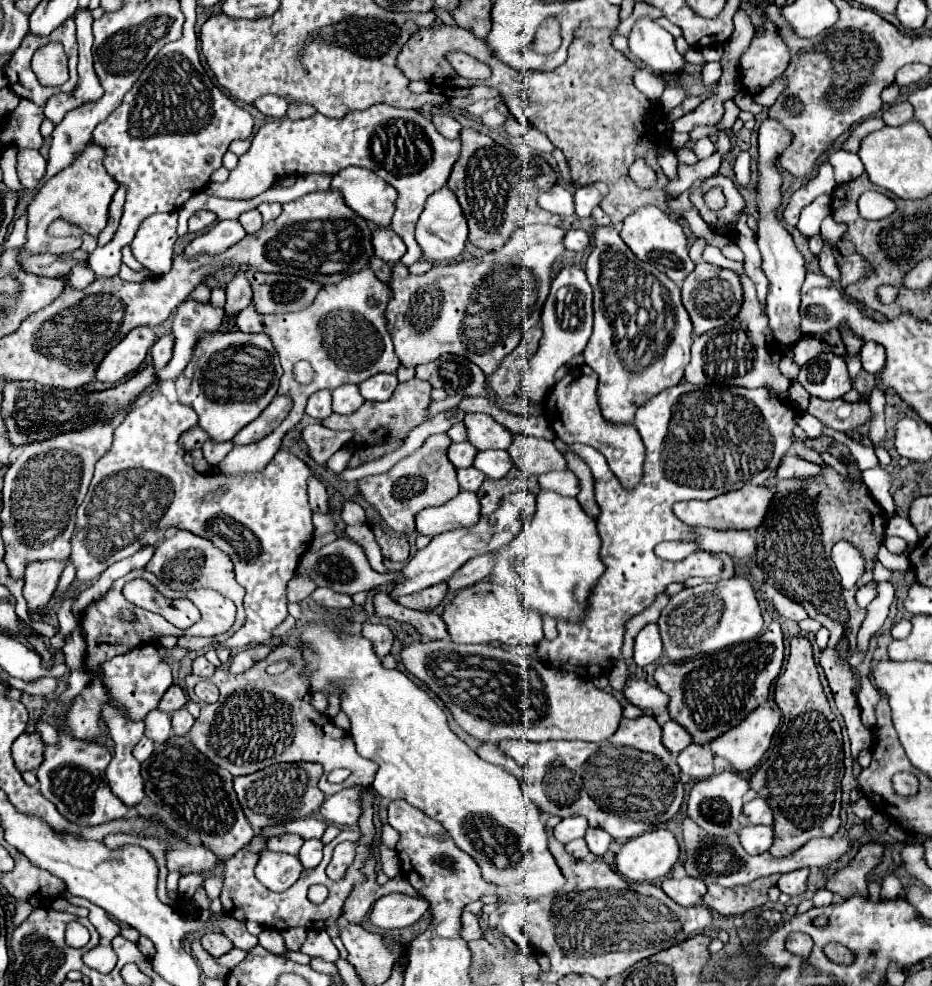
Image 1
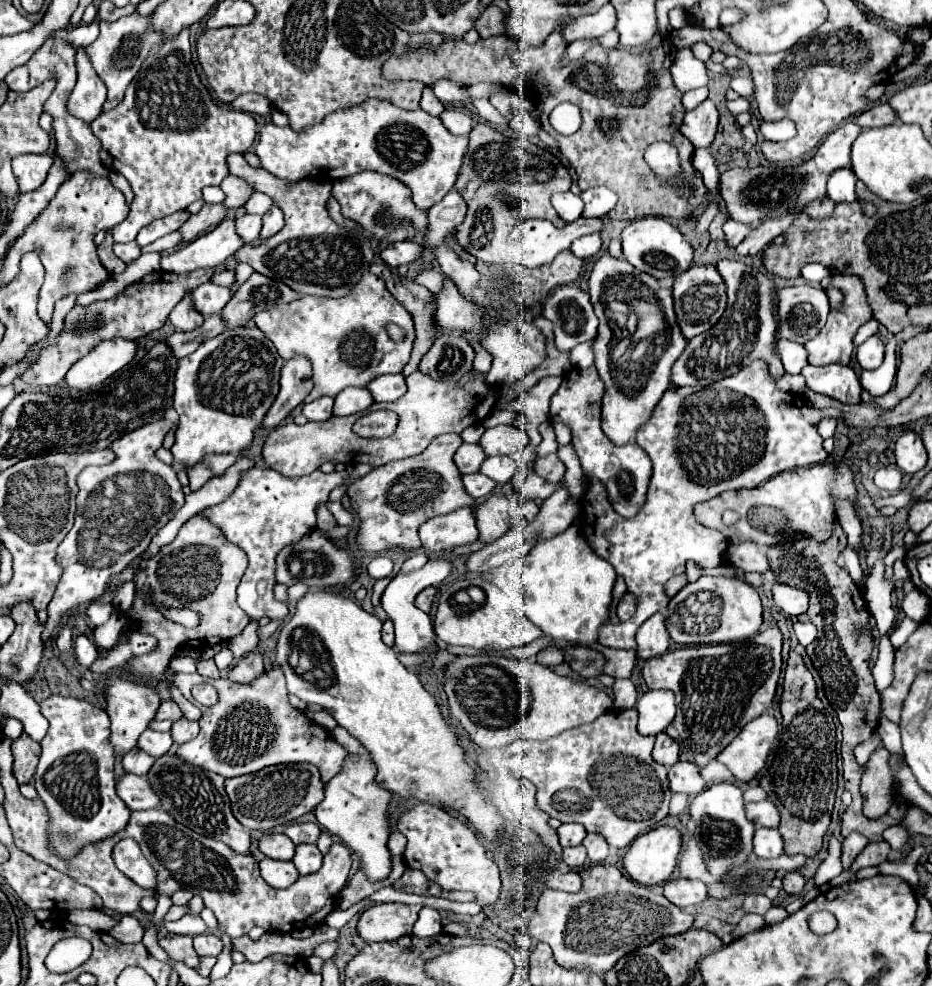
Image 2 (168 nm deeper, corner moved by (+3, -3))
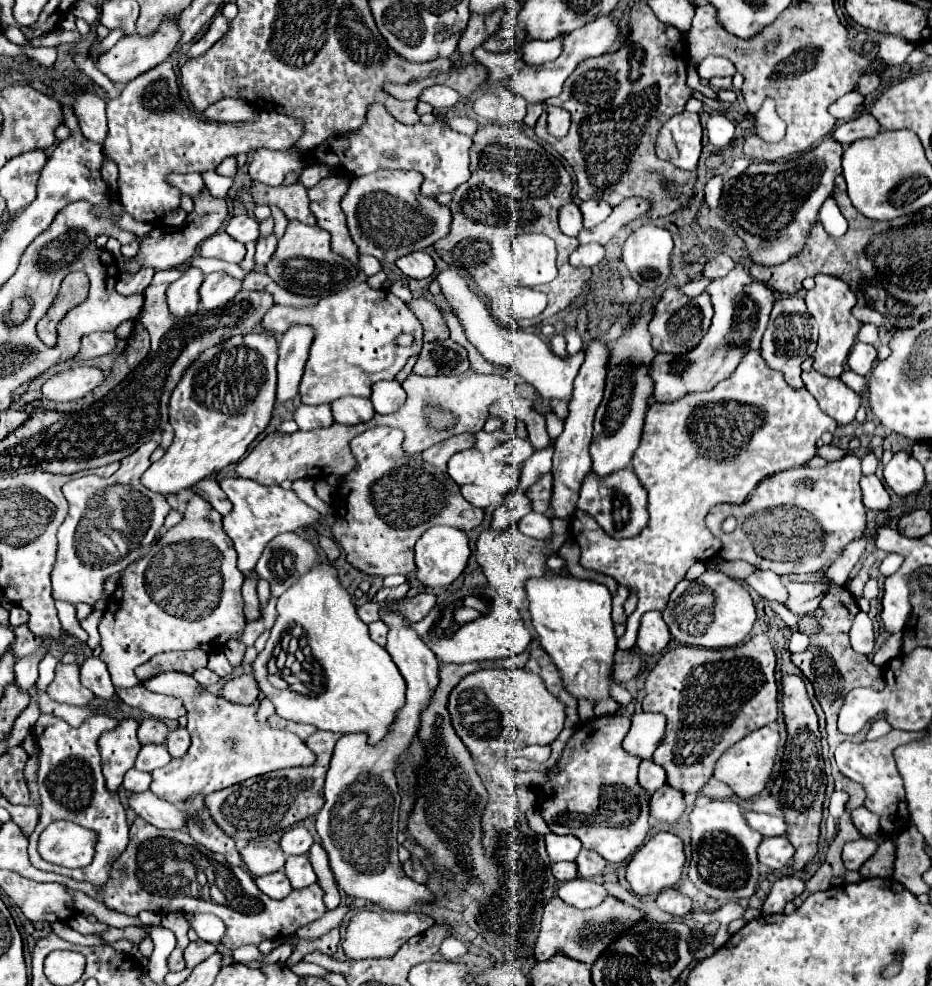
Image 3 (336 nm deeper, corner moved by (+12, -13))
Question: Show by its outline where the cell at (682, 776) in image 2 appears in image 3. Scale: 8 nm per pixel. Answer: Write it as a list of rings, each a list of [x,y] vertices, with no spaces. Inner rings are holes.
[[[664,785],[660,793],[650,795],[650,815],[664,823],[674,823],[684,813],[684,799],[682,793],[672,789],[670,785]]]

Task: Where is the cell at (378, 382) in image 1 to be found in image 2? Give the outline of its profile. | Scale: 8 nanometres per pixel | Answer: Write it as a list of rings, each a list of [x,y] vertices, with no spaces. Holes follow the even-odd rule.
[[[401,373],[397,375],[381,375],[369,383],[369,393],[373,395],[373,401],[397,401],[405,391],[405,377]]]

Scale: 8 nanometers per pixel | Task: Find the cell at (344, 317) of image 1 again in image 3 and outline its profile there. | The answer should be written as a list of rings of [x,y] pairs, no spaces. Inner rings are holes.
[[[366,283],[328,295],[314,307],[298,309],[274,305],[264,315],[262,327],[280,335],[296,321],[308,321],[308,325],[316,325],[316,343],[312,343],[310,359],[300,381],[300,397],[306,405],[332,403],[334,399],[346,395],[370,397],[374,383],[394,379],[404,363],[422,349],[422,325],[408,305],[388,289],[374,291]],[[398,333],[412,333],[412,347],[398,347],[394,343]]]

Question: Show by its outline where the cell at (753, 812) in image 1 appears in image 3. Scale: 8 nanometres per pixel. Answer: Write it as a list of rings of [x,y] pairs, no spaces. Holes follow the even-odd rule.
[[[748,811],[746,821],[752,829],[760,831],[764,837],[776,837],[776,835],[786,835],[788,825],[782,817],[772,817],[772,815],[764,815],[764,813],[756,813],[756,811]]]

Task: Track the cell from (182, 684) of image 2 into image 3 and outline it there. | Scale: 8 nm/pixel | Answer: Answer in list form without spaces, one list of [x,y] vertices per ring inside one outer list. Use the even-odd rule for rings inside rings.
[[[160,673],[148,679],[144,687],[156,693],[180,697],[188,711],[186,729],[192,737],[188,753],[180,759],[172,759],[166,767],[152,771],[150,791],[156,797],[166,799],[168,803],[184,803],[194,795],[210,795],[256,775],[264,775],[284,767],[312,765],[314,761],[314,753],[306,747],[304,741],[300,741],[300,737],[288,731],[272,729],[266,723],[260,725],[256,721],[258,705],[236,705],[224,701],[224,697],[220,695],[212,695],[210,691],[198,695],[198,681],[192,675]]]

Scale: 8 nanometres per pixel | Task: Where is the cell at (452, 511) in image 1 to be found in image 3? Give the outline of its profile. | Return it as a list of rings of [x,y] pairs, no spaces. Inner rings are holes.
[[[432,527],[416,543],[416,579],[424,587],[446,587],[454,583],[466,569],[468,557],[470,547],[464,531],[454,527]]]

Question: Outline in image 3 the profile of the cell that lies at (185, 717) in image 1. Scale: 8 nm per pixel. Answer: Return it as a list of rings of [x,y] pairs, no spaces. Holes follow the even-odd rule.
[[[180,727],[176,731],[170,731],[168,739],[166,739],[166,747],[168,747],[172,757],[182,757],[188,751],[188,747],[190,747],[188,731],[184,727]]]

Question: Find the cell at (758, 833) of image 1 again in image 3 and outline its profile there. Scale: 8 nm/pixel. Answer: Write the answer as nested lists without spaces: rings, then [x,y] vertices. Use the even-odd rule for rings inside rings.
[[[782,835],[782,837],[768,837],[762,841],[758,849],[758,859],[762,865],[770,867],[772,871],[778,871],[782,867],[788,867],[794,857],[794,847],[792,843]]]

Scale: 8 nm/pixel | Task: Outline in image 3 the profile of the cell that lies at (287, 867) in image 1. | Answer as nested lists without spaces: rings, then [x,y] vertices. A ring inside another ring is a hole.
[[[276,871],[272,875],[262,875],[262,877],[256,877],[256,885],[262,893],[266,893],[268,897],[272,899],[284,899],[290,895],[292,887],[290,887],[290,881],[286,877],[284,871]]]

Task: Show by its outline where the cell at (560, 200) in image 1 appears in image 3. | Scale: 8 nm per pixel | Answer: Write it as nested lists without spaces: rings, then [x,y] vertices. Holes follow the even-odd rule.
[[[568,203],[564,205],[564,209],[560,209],[560,229],[564,235],[568,237],[578,237],[578,233],[582,231],[582,213],[578,209],[578,205]]]

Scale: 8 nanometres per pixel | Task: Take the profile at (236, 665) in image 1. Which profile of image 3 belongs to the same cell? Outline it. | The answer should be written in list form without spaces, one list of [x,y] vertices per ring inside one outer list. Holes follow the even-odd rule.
[[[240,675],[230,679],[224,687],[222,687],[222,697],[230,703],[238,703],[238,705],[252,705],[258,701],[260,691],[256,689],[256,683],[252,681],[252,675]]]

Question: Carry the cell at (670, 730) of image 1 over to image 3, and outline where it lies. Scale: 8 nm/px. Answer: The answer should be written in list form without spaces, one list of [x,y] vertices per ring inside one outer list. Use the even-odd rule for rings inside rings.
[[[652,759],[642,761],[640,763],[640,773],[638,773],[638,783],[648,795],[652,795],[654,791],[658,791],[660,787],[666,785],[666,773]]]

